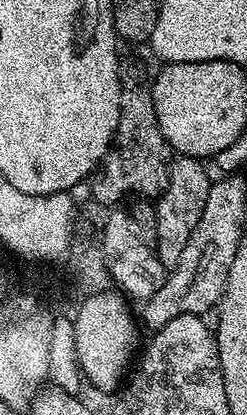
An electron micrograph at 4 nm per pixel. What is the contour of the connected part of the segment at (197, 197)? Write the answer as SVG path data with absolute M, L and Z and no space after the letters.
M178 155L169 165L165 192L156 201L159 238L155 251L166 270L172 270L179 262L184 248L187 247L187 238L191 238L191 230L195 230L199 217L203 215L203 206L207 206L211 176L205 173L201 164L204 163L198 157Z

